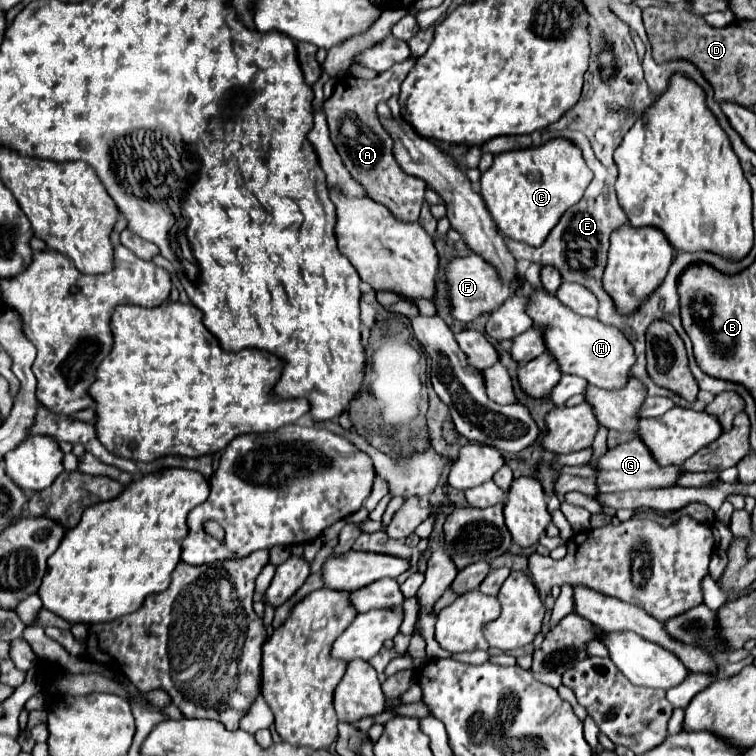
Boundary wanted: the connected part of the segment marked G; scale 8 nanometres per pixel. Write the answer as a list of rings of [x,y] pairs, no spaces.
[[[637,438],[629,440],[629,442],[621,442],[613,448],[609,448],[605,452],[605,456],[601,456],[597,462],[589,460],[589,466],[595,466],[597,470],[597,492],[623,492],[623,490],[651,490],[651,488],[665,488],[665,486],[673,486],[677,476],[679,476],[679,466],[659,466],[655,464],[655,458],[651,456],[651,452],[647,452],[645,444]]]

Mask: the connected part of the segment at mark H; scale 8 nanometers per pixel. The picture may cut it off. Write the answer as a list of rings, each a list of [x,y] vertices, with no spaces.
[[[523,288],[527,292],[527,314],[533,320],[533,328],[543,332],[547,352],[559,364],[563,374],[575,374],[589,384],[605,390],[617,390],[629,378],[629,368],[635,364],[635,352],[629,340],[615,328],[601,324],[595,318],[583,318],[563,306],[555,296],[543,288]]]

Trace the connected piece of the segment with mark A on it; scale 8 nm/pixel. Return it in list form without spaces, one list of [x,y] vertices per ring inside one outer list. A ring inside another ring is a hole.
[[[413,54],[409,60],[391,66],[389,70],[381,72],[373,80],[355,78],[355,76],[339,78],[333,88],[333,96],[325,100],[325,114],[329,122],[331,140],[337,152],[341,154],[343,164],[351,174],[351,178],[363,186],[363,190],[371,200],[385,204],[395,214],[397,220],[411,220],[411,222],[419,218],[421,204],[425,202],[425,182],[415,176],[407,176],[395,162],[395,156],[391,150],[393,140],[379,124],[375,106],[381,100],[389,100],[391,96],[399,94],[399,86],[405,80],[407,72],[415,66],[415,62],[417,62],[417,56]]]

